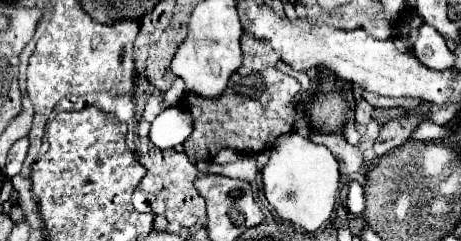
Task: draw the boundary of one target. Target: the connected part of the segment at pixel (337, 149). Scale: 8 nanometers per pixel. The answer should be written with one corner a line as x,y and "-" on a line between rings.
313,134
311,136
313,142
323,144
331,150
331,154
337,158
339,162
339,171
343,176
356,173
361,168
363,158
359,158
362,154
355,146
347,144
345,138
341,134

